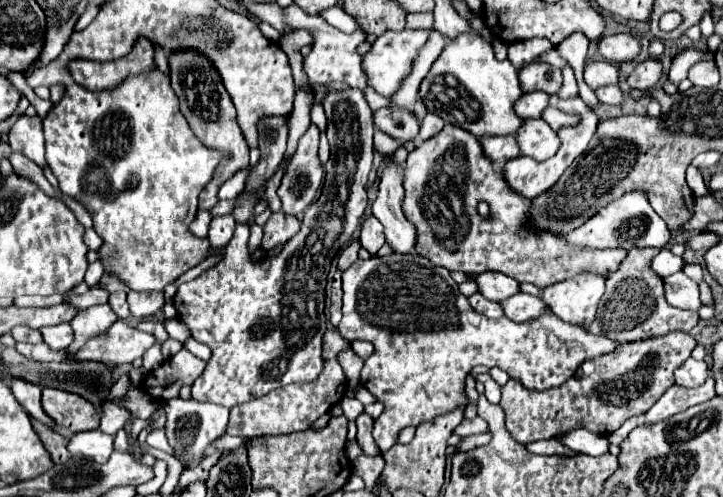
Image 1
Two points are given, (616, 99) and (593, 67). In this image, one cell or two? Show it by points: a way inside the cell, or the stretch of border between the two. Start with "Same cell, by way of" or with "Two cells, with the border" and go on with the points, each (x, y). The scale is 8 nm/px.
Two cells, with the border (595, 92), (600, 87), (618, 85)

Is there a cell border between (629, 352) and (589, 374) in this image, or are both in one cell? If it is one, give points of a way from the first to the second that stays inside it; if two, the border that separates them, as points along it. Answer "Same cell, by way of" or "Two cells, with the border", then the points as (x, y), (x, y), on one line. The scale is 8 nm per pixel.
Same cell, by way of (613, 373)

